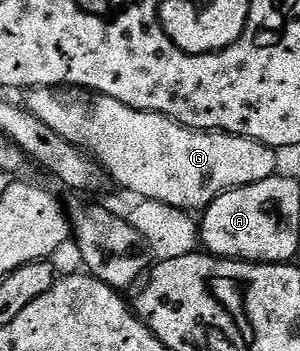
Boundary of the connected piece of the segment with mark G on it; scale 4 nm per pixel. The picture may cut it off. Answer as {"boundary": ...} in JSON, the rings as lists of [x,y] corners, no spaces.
{"boundary":[[[56,87],[43,89],[26,89],[22,93],[22,104],[30,110],[54,135],[62,135],[66,143],[77,145],[78,148],[87,151],[95,160],[104,167],[105,174],[112,177],[124,189],[137,193],[137,198],[145,201],[157,201],[158,203],[170,203],[170,207],[187,209],[189,211],[203,211],[209,203],[218,195],[222,195],[227,189],[237,189],[250,183],[262,183],[262,179],[270,179],[277,176],[276,157],[277,150],[263,145],[249,137],[236,137],[232,133],[219,131],[205,131],[202,129],[188,129],[179,125],[177,121],[171,121],[169,117],[161,113],[147,113],[126,107],[118,103],[118,99],[97,96],[96,106],[91,109],[80,101],[71,97],[71,92],[61,91]]]}

